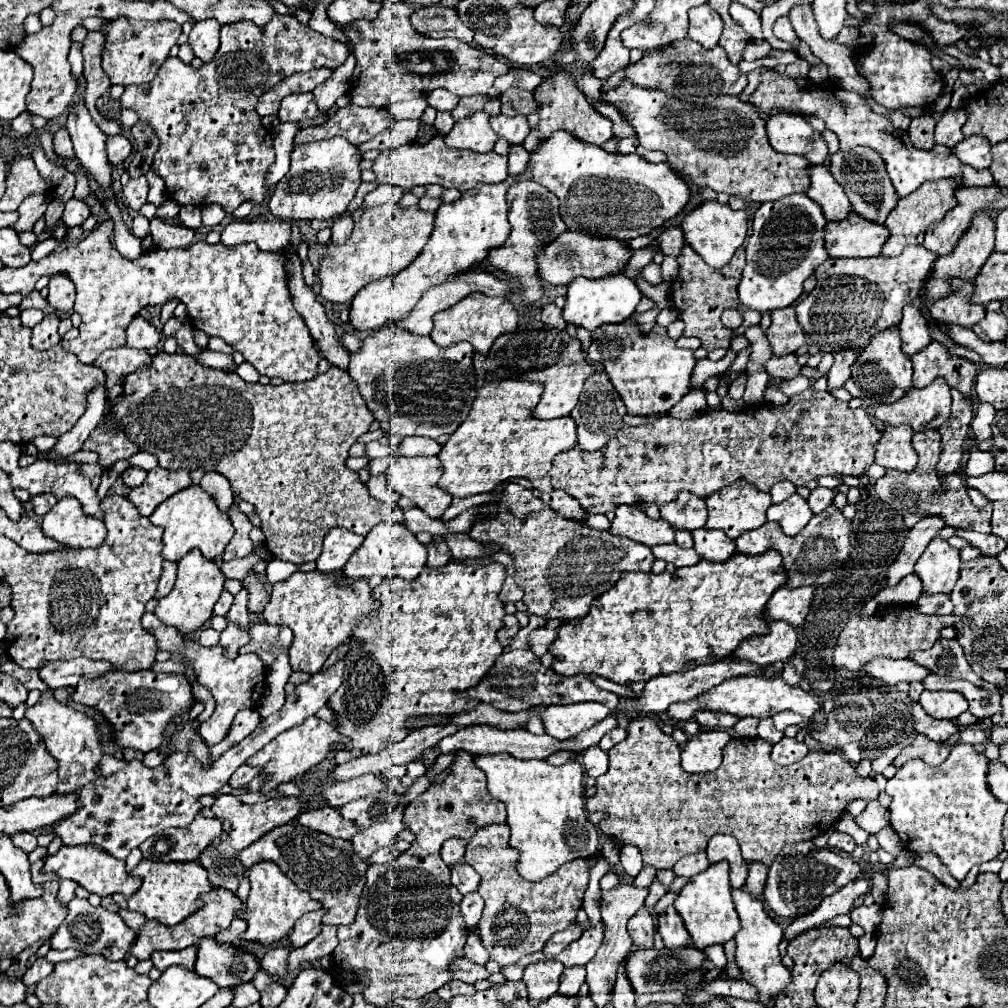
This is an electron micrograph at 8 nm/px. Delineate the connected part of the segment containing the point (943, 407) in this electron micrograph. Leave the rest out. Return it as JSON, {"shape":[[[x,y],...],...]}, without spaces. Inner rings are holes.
{"shape":[[[936,380],[924,390],[912,388],[894,404],[880,404],[874,416],[888,426],[908,424],[914,432],[938,430],[950,418],[950,402],[948,384],[944,380]]]}

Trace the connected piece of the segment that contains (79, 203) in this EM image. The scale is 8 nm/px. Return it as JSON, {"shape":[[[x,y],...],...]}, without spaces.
{"shape":[[[68,200],[66,202],[66,208],[64,208],[64,214],[62,214],[62,220],[66,226],[80,226],[86,218],[90,218],[90,208],[84,200]]]}

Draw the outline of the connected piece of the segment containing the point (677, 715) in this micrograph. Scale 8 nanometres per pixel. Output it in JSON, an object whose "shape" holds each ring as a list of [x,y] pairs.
{"shape":[[[738,676],[738,678],[732,678],[728,682],[722,682],[720,686],[712,688],[710,692],[704,692],[704,694],[692,698],[688,702],[674,702],[668,708],[666,714],[668,714],[670,720],[690,720],[694,716],[694,712],[704,710],[704,706],[708,710],[730,712],[730,714],[736,714],[740,718],[754,716],[754,718],[760,718],[760,720],[762,718],[772,718],[774,714],[784,712],[784,710],[792,710],[792,712],[804,716],[806,720],[812,720],[814,712],[818,712],[822,708],[822,702],[816,694],[802,690],[800,686],[790,686],[782,678],[766,680],[766,678],[760,678],[760,676]]]}

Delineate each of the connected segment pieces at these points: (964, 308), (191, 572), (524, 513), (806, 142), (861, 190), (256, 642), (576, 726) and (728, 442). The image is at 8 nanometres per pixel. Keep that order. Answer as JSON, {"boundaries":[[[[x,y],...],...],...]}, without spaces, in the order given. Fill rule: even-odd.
{"boundaries":[[[[958,280],[952,282],[954,292],[948,298],[942,298],[940,302],[936,302],[936,306],[932,306],[932,310],[928,312],[928,316],[932,318],[932,338],[940,344],[944,344],[946,348],[950,348],[950,352],[954,352],[954,356],[958,358],[966,358],[974,364],[980,364],[982,358],[978,356],[978,352],[964,348],[960,344],[956,344],[946,326],[964,326],[964,328],[974,328],[984,316],[986,316],[986,308],[984,306],[976,306],[970,302],[972,294],[974,294],[974,286],[972,282],[964,282]]],[[[192,550],[178,562],[178,578],[174,590],[166,598],[158,600],[154,612],[164,624],[174,626],[184,636],[192,634],[212,618],[212,608],[224,590],[224,580],[226,578],[222,576],[216,562],[208,562],[198,550]]],[[[510,482],[502,494],[502,500],[498,504],[500,512],[494,520],[478,520],[470,528],[470,538],[480,544],[494,544],[500,548],[500,552],[506,552],[514,558],[514,580],[524,590],[522,602],[526,604],[530,614],[542,616],[542,618],[558,618],[558,620],[576,620],[584,618],[590,610],[590,604],[594,598],[610,590],[622,572],[650,572],[654,556],[652,550],[644,544],[638,544],[624,536],[614,536],[606,530],[590,528],[586,522],[568,522],[566,518],[560,518],[552,508],[546,504],[532,500],[526,500],[526,496],[532,498],[532,494],[522,488],[516,482]]],[[[772,114],[766,122],[770,146],[776,152],[800,154],[812,164],[826,164],[828,146],[820,132],[816,132],[798,114]]],[[[852,148],[848,152],[832,154],[830,172],[836,178],[836,182],[844,188],[844,192],[848,194],[854,212],[858,216],[862,216],[864,220],[884,224],[886,216],[894,210],[894,206],[900,200],[900,196],[896,194],[886,170],[884,170],[884,162],[880,162],[880,156],[874,154],[874,150],[870,150],[870,148]]],[[[254,624],[250,628],[250,642],[240,648],[240,654],[256,654],[266,666],[270,666],[280,650],[292,644],[292,630],[286,626],[270,626],[270,624]]],[[[580,702],[580,704],[544,708],[542,722],[544,722],[546,734],[554,736],[556,740],[566,740],[592,728],[596,722],[604,720],[608,714],[610,710],[604,704]]],[[[804,390],[790,398],[786,406],[766,404],[764,408],[750,408],[744,412],[710,410],[692,420],[678,420],[664,416],[654,424],[644,426],[622,426],[614,438],[606,442],[604,448],[586,452],[580,446],[556,454],[550,468],[552,486],[564,490],[580,502],[588,514],[606,514],[622,504],[646,510],[650,504],[668,504],[686,490],[700,498],[708,498],[720,488],[734,484],[736,480],[746,480],[760,492],[770,492],[772,484],[778,480],[790,480],[796,486],[806,486],[814,490],[820,476],[862,476],[866,468],[874,462],[874,446],[880,442],[880,430],[868,418],[866,410],[852,410],[846,402],[834,398],[828,392]]]]}

